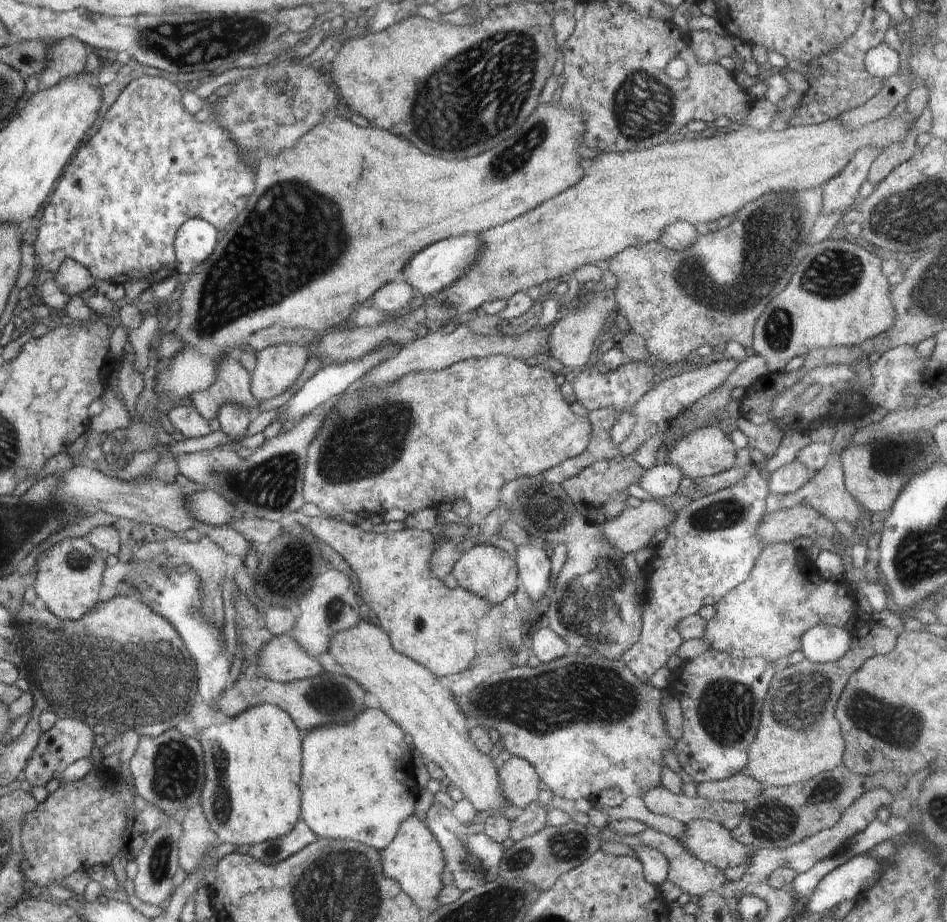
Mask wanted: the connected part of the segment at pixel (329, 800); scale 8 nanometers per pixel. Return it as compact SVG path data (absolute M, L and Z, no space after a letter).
M365 708L350 724L330 724L330 726L320 726L320 728L312 728L302 733L302 784L300 784L300 792L302 792L302 814L300 818L306 822L308 828L316 834L319 838L326 839L346 839L356 841L366 846L382 851L386 848L398 832L400 823L414 815L414 808L416 808L416 801L419 795L420 787L416 782L416 762L414 751L410 749L408 742L406 742L405 732L394 722L390 720L387 714L382 712L382 709Z

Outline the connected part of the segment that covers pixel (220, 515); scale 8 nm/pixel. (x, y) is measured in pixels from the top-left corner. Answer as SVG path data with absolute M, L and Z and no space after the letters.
M204 489L185 496L188 512L204 524L210 526L228 525L234 520L234 504L228 504L221 494Z

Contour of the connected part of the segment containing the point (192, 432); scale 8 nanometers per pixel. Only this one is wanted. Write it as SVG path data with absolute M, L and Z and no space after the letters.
M185 401L173 407L167 416L170 422L180 432L184 438L198 438L210 434L212 429L209 421L202 418L202 415L190 401Z

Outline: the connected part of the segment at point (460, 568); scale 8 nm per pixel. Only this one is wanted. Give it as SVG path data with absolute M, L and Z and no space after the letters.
M488 543L467 548L460 556L460 560L454 564L452 574L456 577L457 586L462 586L464 590L484 598L486 602L490 602L492 605L502 604L520 586L518 567L514 562L514 557L501 548Z

